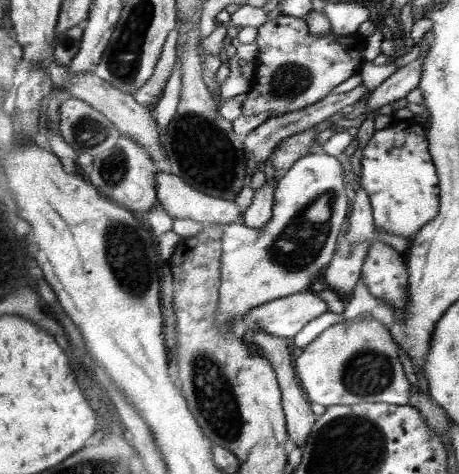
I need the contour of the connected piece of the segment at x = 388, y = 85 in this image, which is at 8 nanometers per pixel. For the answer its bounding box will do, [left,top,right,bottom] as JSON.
[366,30,433,112]

